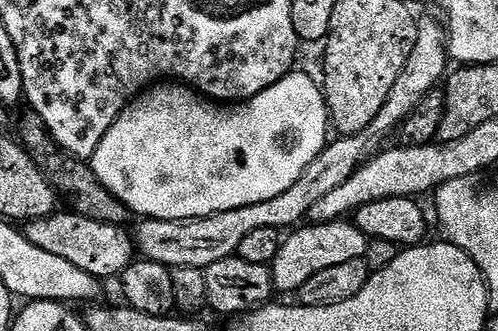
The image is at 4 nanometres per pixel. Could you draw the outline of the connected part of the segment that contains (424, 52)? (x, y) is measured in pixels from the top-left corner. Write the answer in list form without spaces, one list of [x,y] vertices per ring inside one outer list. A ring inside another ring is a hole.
[[[424,18],[418,22],[417,40],[407,57],[407,65],[403,65],[403,73],[399,73],[375,121],[371,121],[371,125],[367,125],[367,129],[360,131],[358,135],[342,135],[334,138],[290,189],[269,201],[244,206],[243,209],[228,210],[227,213],[211,215],[206,219],[142,220],[138,231],[135,231],[138,254],[170,269],[179,267],[205,270],[217,261],[236,254],[239,243],[254,229],[279,228],[285,231],[298,226],[320,198],[338,188],[343,181],[347,181],[347,177],[353,175],[358,167],[370,158],[369,146],[379,142],[384,135],[389,135],[392,131],[394,134],[402,121],[416,109],[419,101],[423,101],[423,97],[431,93],[446,78],[445,66],[450,66],[451,63],[447,31],[438,20],[437,23],[433,19]]]

